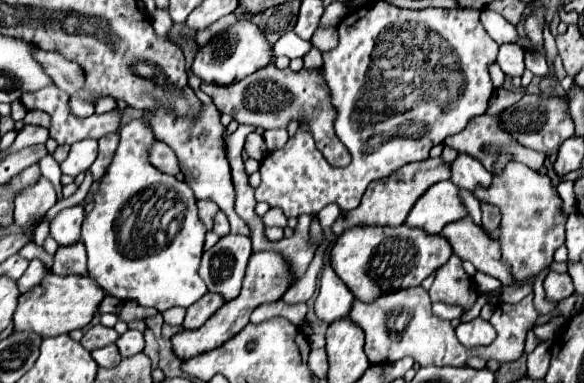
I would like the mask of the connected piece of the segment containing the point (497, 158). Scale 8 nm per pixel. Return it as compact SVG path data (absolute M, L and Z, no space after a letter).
M489 115L475 117L473 121L469 121L467 129L463 129L461 133L457 133L457 135L453 135L453 137L447 137L447 139L445 139L445 145L453 147L455 151L469 153L471 157L479 159L479 161L483 163L483 167L489 169L489 171L501 171L501 167L503 167L505 161L509 161L509 159L523 161L523 163L527 163L531 169L541 169L543 159L545 159L543 153L525 149L525 147L521 147L519 143L515 143L515 141L499 127L499 117L497 117L497 115L493 115L493 117L489 117Z

